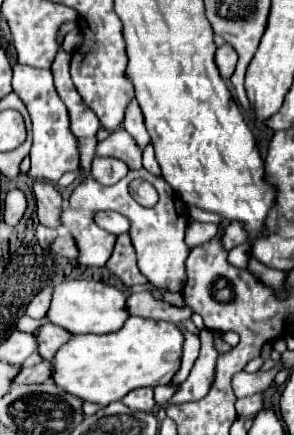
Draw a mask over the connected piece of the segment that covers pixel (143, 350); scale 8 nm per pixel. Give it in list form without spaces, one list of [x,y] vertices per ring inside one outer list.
[[[128,317],[120,331],[70,337],[52,359],[52,381],[66,393],[104,407],[120,401],[132,389],[170,383],[180,367],[182,341],[184,335],[174,323]]]

